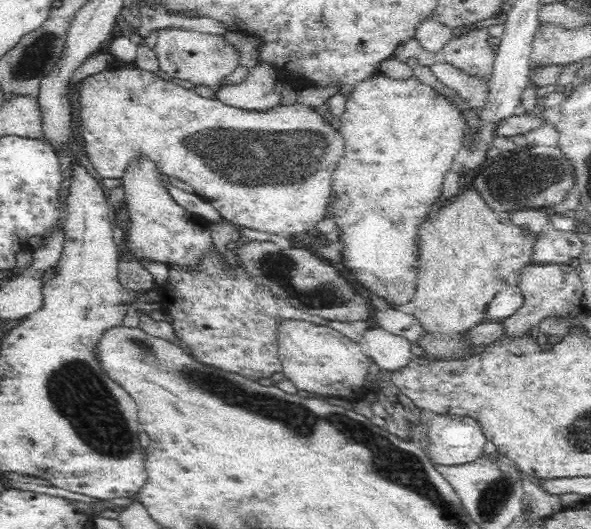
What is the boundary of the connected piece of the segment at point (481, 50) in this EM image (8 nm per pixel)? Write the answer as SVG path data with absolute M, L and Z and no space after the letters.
M484 28L464 31L451 35L439 51L447 62L471 73L491 75L495 51L488 38L489 34Z

